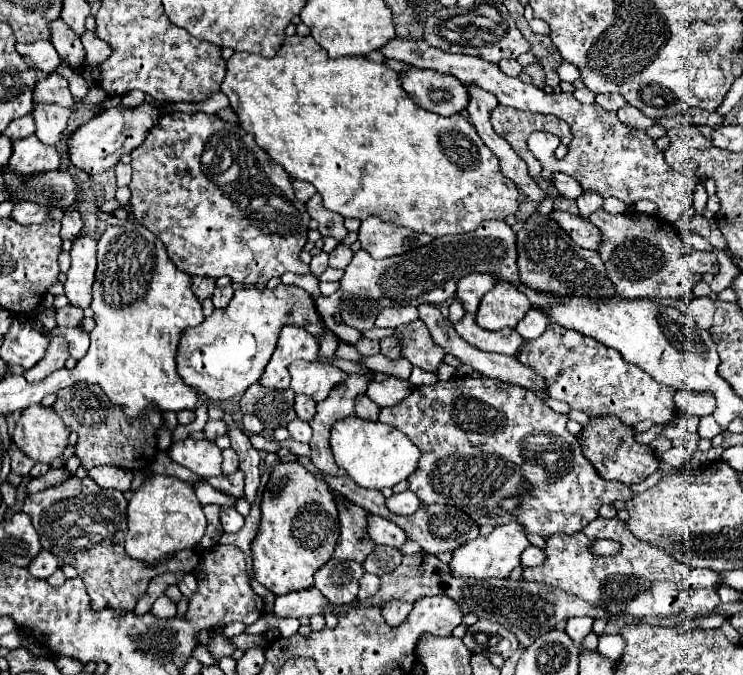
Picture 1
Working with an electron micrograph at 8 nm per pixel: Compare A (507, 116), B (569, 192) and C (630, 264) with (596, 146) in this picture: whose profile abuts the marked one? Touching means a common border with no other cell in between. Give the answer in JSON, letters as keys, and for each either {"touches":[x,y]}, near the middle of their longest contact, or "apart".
{"A":{"touches":[542,113]},"B":{"touches":[572,177]},"C":{"touches":[664,219]}}

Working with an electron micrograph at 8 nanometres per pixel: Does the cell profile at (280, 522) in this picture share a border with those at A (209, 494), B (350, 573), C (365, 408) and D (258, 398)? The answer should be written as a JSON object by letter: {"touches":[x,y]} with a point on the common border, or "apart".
{"A":"apart","B":{"touches":[318,569]},"C":"apart","D":"apart"}

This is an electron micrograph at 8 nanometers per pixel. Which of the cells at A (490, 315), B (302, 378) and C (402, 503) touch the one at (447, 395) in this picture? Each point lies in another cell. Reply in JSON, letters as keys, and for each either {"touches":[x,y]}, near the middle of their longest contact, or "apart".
{"A":"apart","B":"apart","C":{"touches":[415,494]}}

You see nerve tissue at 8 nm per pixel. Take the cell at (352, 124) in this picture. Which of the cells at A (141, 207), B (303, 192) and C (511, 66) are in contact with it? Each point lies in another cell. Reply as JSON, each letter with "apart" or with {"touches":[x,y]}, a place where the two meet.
{"A":{"touches":[264,150]},"B":{"touches":[306,181]},"C":"apart"}

